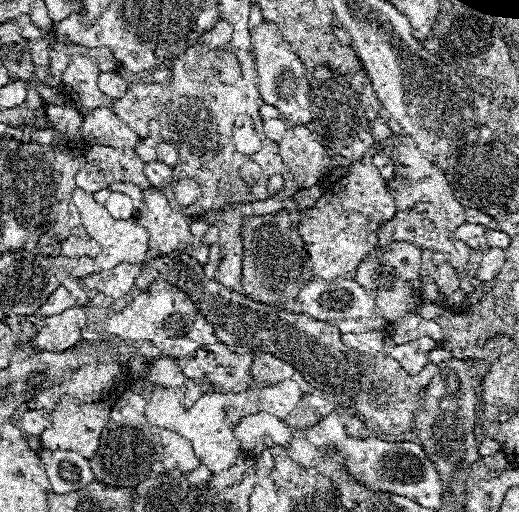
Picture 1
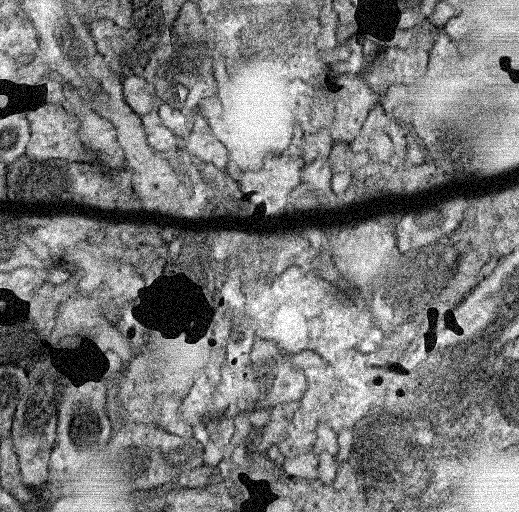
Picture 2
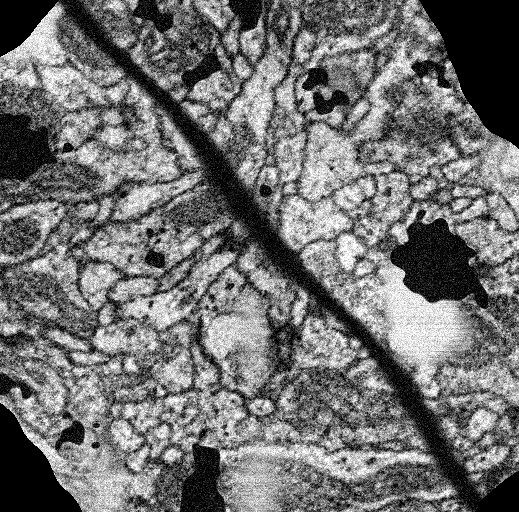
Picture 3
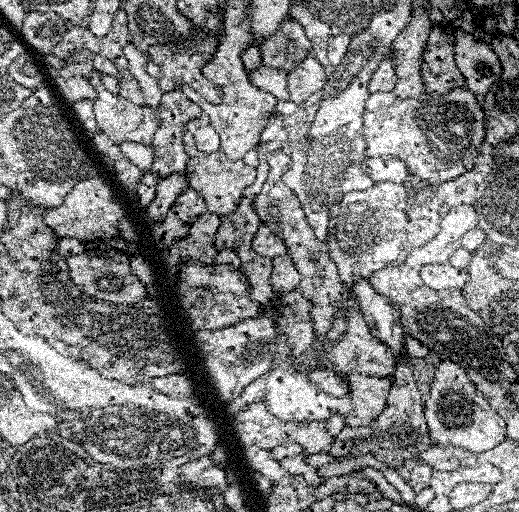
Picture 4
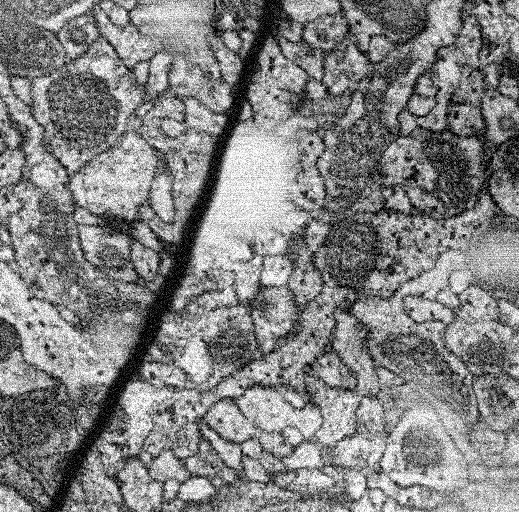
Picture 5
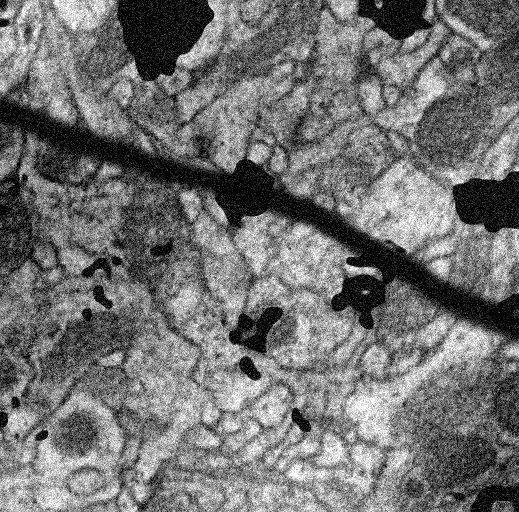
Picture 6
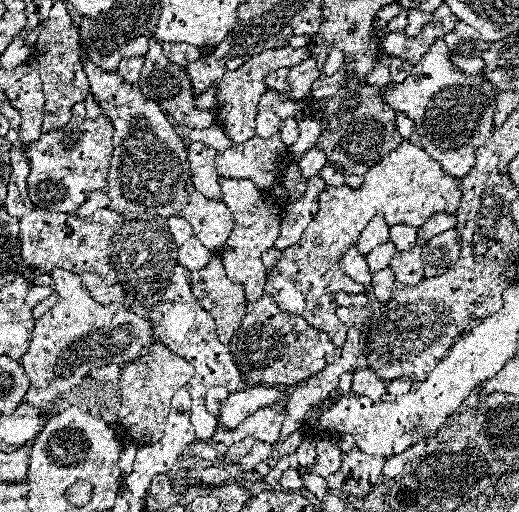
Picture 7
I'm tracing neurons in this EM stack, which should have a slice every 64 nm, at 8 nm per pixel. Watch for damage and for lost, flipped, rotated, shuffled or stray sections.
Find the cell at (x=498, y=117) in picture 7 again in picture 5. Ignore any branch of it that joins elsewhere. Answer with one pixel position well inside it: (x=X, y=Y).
(x=22, y=87)

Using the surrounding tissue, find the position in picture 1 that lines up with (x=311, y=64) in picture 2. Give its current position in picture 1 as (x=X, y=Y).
(x=63, y=160)

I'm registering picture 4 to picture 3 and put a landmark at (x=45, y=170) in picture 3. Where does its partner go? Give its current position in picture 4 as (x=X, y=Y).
(x=472, y=336)

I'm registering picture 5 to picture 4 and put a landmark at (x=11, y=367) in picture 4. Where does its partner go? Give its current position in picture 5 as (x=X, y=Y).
(x=13, y=319)

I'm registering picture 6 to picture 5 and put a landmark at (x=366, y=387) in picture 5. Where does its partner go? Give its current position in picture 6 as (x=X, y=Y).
(x=135, y=368)

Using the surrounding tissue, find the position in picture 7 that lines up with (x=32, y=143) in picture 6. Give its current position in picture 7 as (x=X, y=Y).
(x=20, y=174)

